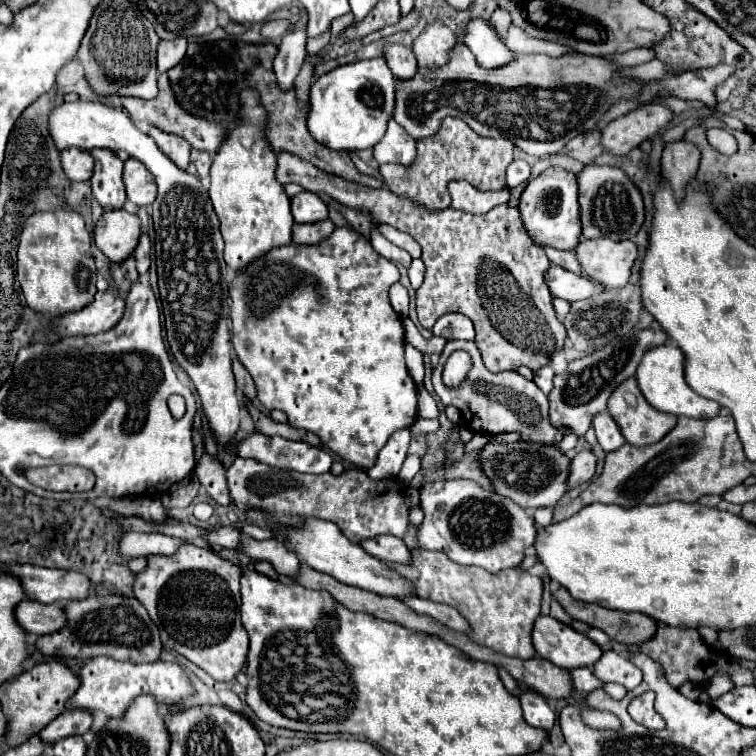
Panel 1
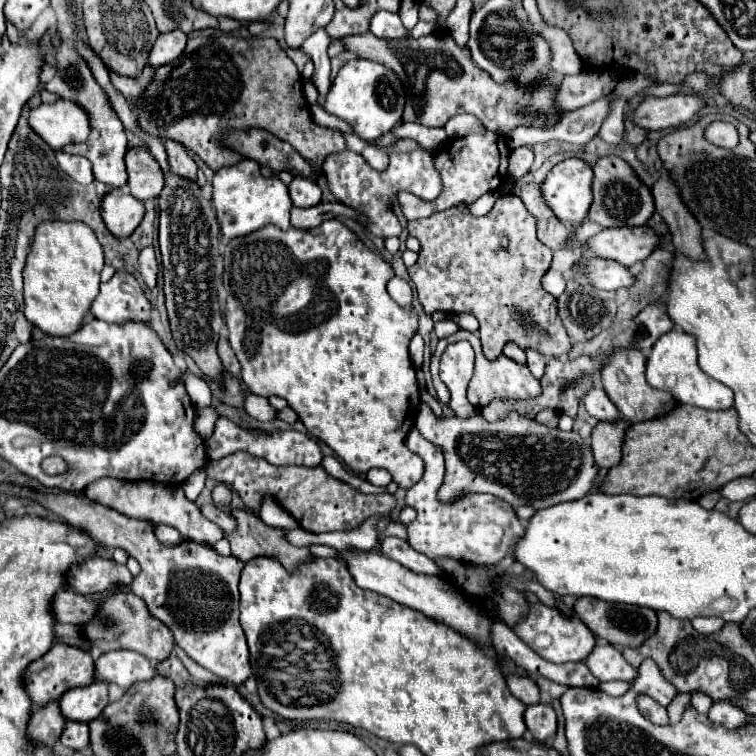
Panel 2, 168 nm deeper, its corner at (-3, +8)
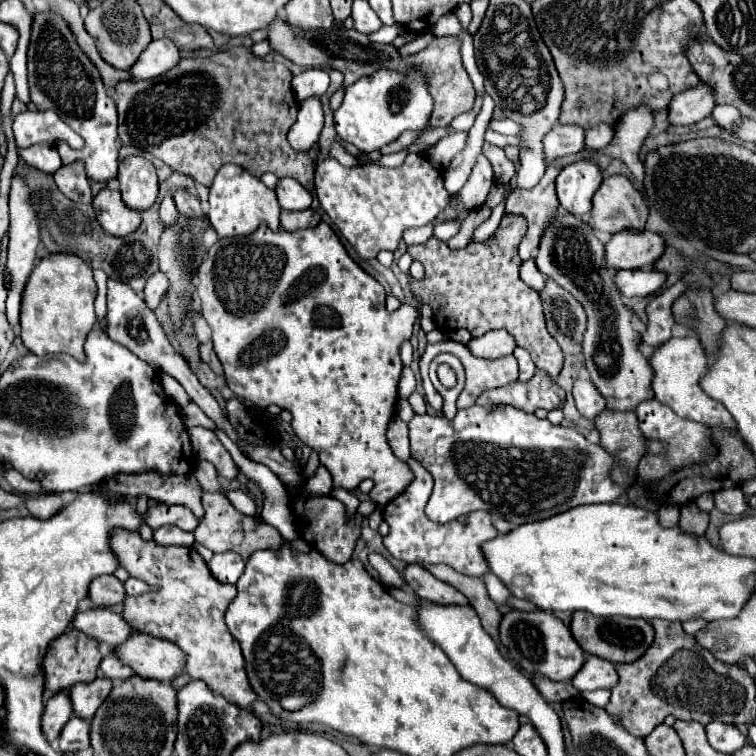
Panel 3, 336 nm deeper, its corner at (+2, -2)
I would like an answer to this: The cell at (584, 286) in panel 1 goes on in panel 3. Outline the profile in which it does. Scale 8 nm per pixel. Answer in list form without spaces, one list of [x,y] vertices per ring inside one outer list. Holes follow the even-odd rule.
[[[639,268],[639,270],[619,270],[615,276],[615,282],[621,290],[623,296],[631,298],[631,296],[649,296],[655,294],[663,288],[667,280],[667,274],[655,268]]]

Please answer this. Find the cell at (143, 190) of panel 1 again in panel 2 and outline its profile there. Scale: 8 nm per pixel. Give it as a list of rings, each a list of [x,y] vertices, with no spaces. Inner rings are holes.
[[[130,148],[126,152],[128,170],[128,190],[138,200],[156,198],[164,186],[164,174],[160,164],[148,152],[148,148]]]

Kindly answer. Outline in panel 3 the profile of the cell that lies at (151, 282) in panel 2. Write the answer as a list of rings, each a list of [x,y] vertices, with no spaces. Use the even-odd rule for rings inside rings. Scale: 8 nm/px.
[[[157,272],[157,276],[153,276],[151,280],[147,280],[147,286],[145,286],[145,302],[151,310],[155,310],[163,298],[163,294],[167,292],[169,288],[169,280],[163,272]]]

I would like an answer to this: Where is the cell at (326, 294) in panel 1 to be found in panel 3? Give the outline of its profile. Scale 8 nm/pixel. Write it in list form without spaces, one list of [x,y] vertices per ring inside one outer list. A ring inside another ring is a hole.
[[[319,222],[315,228],[305,228],[305,230],[295,230],[295,232],[287,232],[283,228],[277,232],[271,232],[265,224],[261,224],[257,228],[257,232],[249,234],[249,236],[217,240],[209,248],[207,258],[197,268],[197,294],[201,300],[201,316],[213,330],[213,348],[215,348],[217,358],[223,364],[227,386],[233,390],[233,394],[237,398],[251,402],[259,408],[277,404],[283,410],[289,410],[293,414],[293,430],[295,430],[297,438],[319,452],[321,464],[333,476],[333,488],[355,490],[361,484],[361,480],[371,478],[374,482],[374,487],[369,493],[371,500],[377,505],[386,506],[411,484],[411,480],[413,480],[411,468],[405,462],[401,462],[399,458],[395,458],[395,454],[391,452],[391,448],[387,444],[385,432],[387,432],[389,420],[395,416],[395,406],[397,406],[397,382],[399,382],[399,374],[403,368],[401,358],[399,358],[399,344],[403,340],[411,338],[413,322],[418,320],[419,311],[411,305],[403,304],[402,310],[389,314],[385,310],[383,286],[351,260],[351,256],[347,254],[347,250],[343,248],[337,234],[331,230],[331,226],[327,222]]]

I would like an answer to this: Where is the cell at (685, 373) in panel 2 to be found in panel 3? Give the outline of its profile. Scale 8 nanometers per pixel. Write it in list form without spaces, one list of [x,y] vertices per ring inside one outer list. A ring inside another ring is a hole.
[[[697,336],[687,338],[671,338],[665,344],[661,344],[655,354],[649,358],[655,376],[653,376],[653,392],[659,402],[669,406],[677,416],[695,420],[701,424],[707,424],[711,428],[719,426],[727,432],[737,432],[737,424],[733,416],[729,416],[727,408],[707,396],[701,388],[701,378],[707,374],[707,354],[703,352],[703,346],[699,344]]]

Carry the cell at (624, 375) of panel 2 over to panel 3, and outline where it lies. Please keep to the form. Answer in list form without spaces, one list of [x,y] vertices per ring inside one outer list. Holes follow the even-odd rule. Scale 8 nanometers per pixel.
[[[569,212],[555,216],[543,230],[535,264],[545,276],[555,280],[583,304],[587,314],[587,328],[583,334],[585,366],[591,374],[591,382],[607,400],[607,408],[635,410],[639,402],[653,398],[653,368],[639,350],[639,332],[631,326],[635,312],[621,300],[621,292],[615,286],[617,272],[605,264],[605,246],[595,236],[595,230]]]

